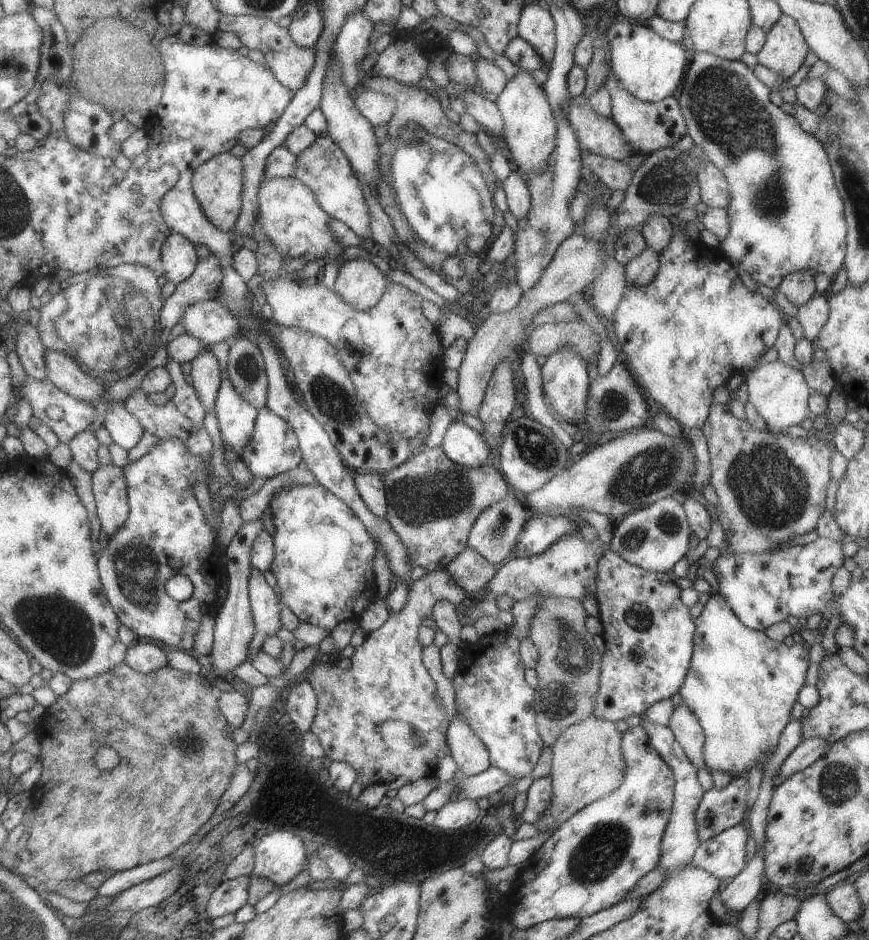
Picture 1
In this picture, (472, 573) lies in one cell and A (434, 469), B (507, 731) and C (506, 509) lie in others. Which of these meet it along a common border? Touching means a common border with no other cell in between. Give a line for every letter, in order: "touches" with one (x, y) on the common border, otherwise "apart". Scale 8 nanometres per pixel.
A: touches (454, 557)
B: apart
C: touches (479, 554)

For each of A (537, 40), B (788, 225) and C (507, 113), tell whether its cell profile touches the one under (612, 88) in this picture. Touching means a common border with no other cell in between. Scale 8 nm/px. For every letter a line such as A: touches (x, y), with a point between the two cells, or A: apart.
A: apart
B: touches (682, 115)
C: apart

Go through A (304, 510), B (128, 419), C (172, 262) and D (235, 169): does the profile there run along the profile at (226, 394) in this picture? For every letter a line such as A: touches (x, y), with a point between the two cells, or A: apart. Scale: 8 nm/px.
A: apart
B: apart
C: apart
D: apart

